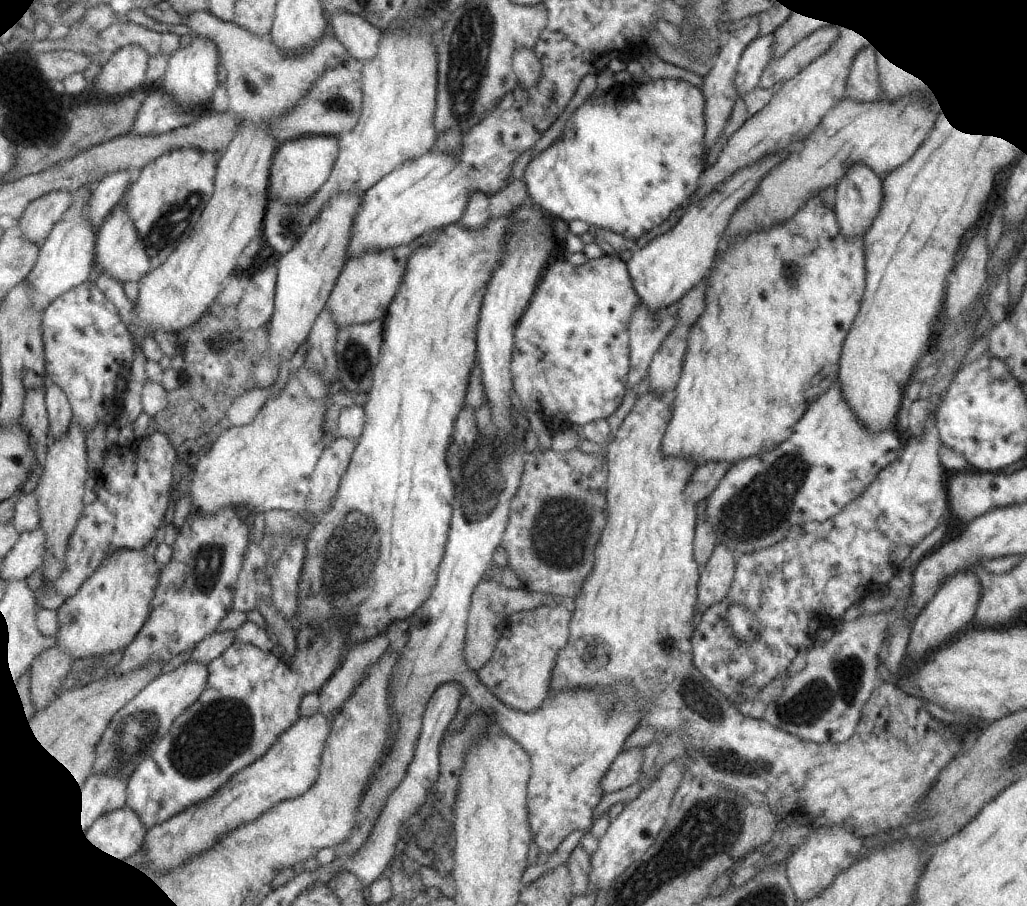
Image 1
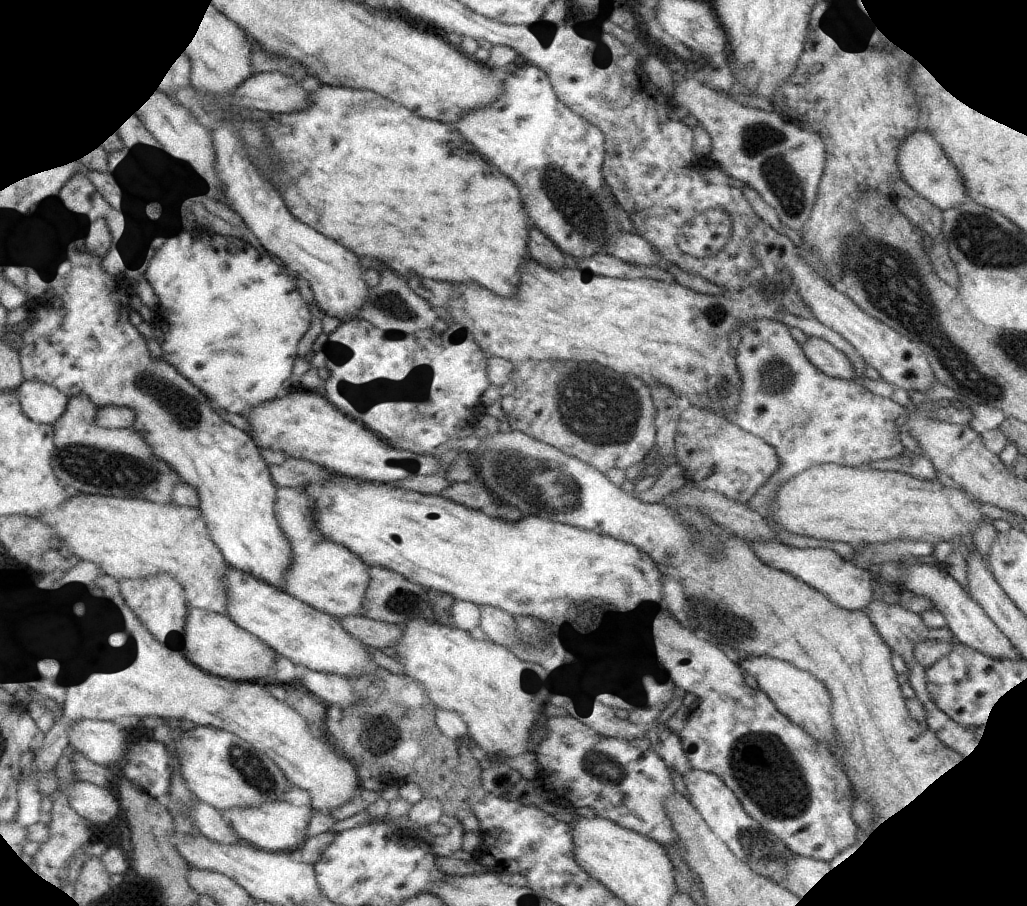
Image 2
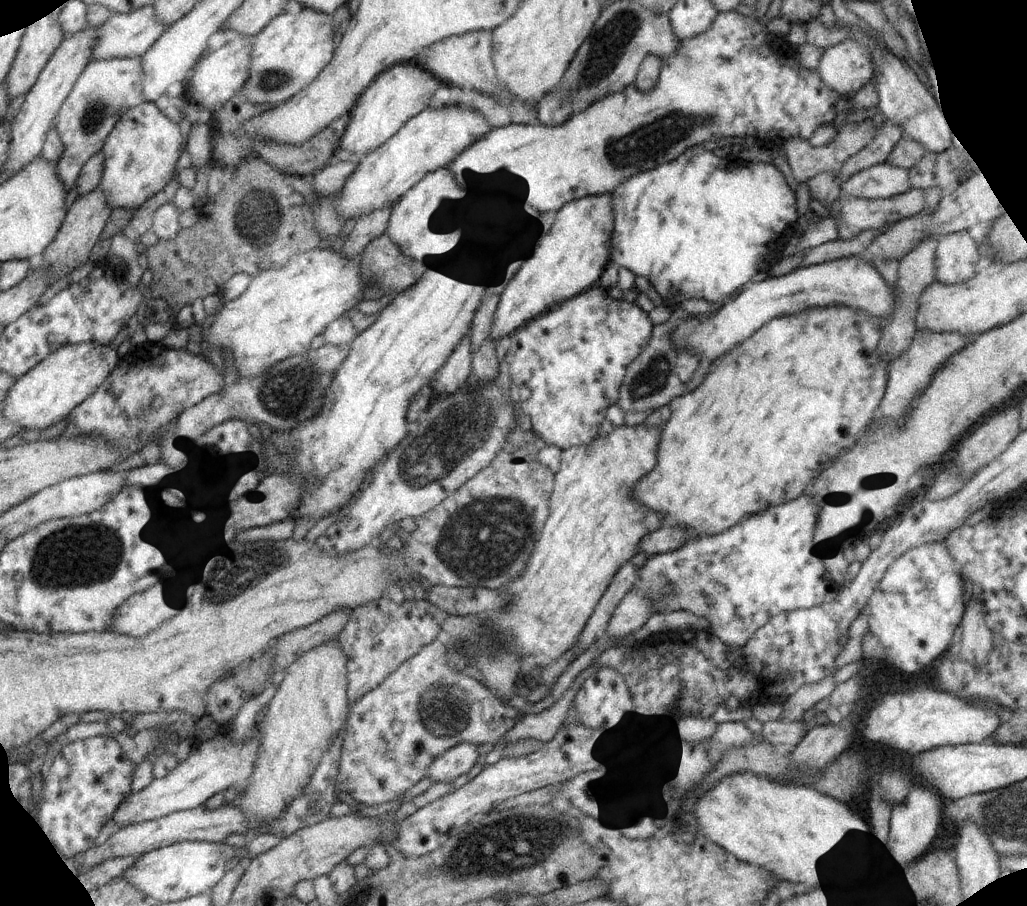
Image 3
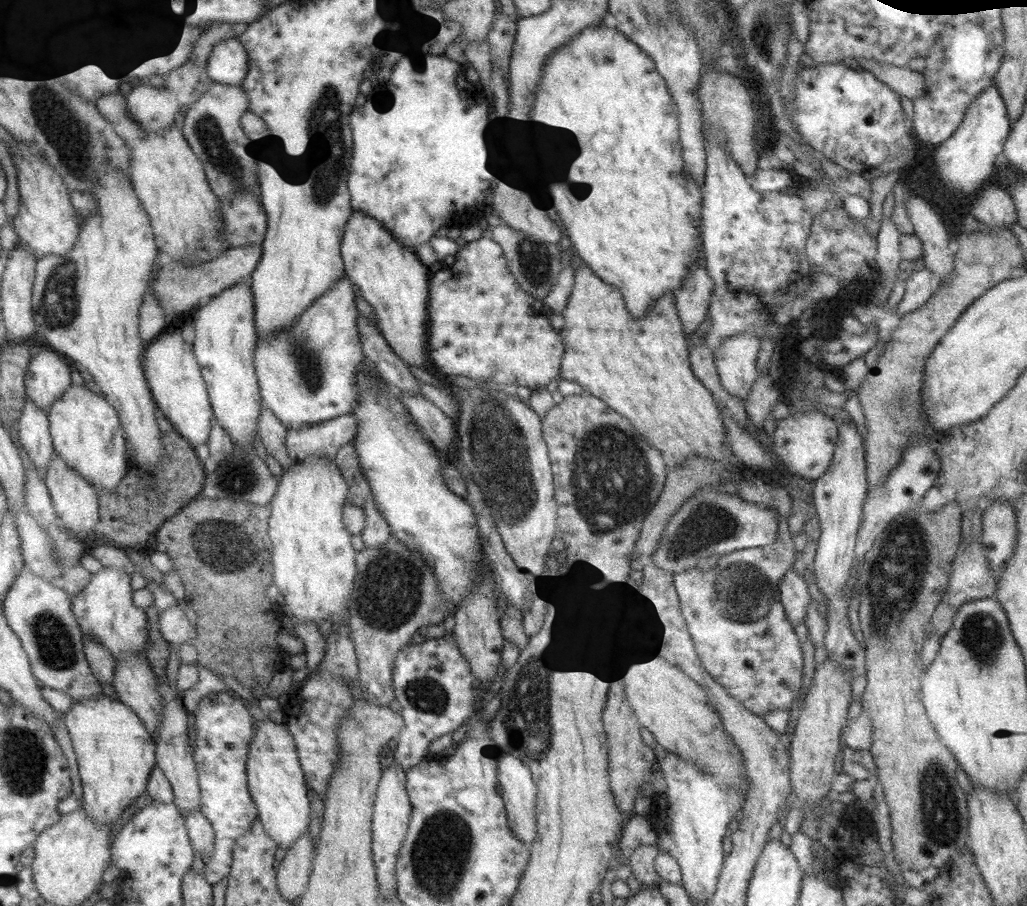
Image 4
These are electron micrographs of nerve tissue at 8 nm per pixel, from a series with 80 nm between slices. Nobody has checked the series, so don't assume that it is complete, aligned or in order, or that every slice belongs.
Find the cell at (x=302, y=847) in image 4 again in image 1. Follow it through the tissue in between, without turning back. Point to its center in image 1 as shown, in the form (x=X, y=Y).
(x=49, y=669)

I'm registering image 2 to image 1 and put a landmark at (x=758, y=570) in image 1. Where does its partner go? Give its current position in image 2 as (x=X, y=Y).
(x=649, y=218)

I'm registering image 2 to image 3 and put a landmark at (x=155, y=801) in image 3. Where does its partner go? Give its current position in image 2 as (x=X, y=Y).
(x=963, y=614)

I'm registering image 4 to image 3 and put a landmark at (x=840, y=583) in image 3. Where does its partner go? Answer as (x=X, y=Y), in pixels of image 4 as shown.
(x=804, y=182)

